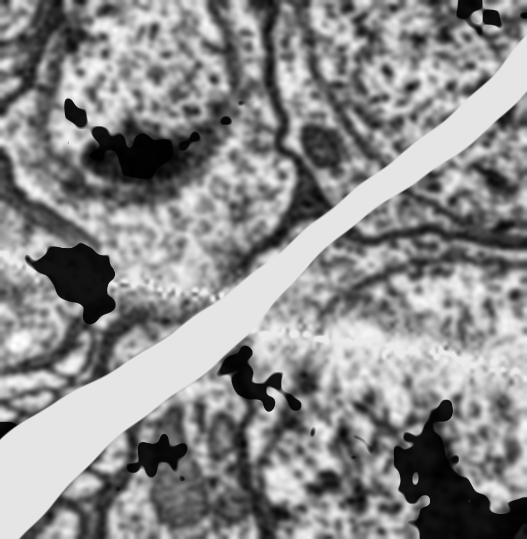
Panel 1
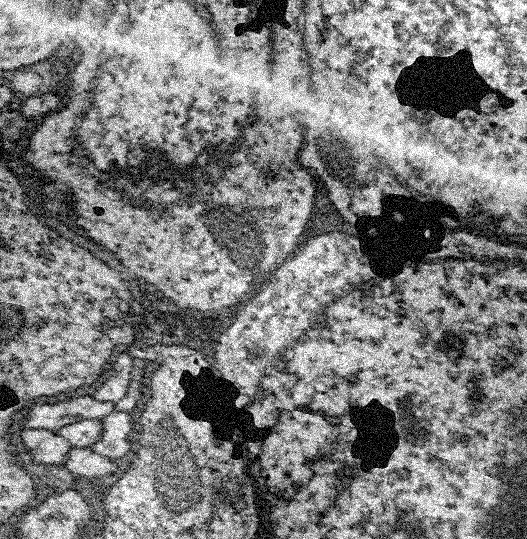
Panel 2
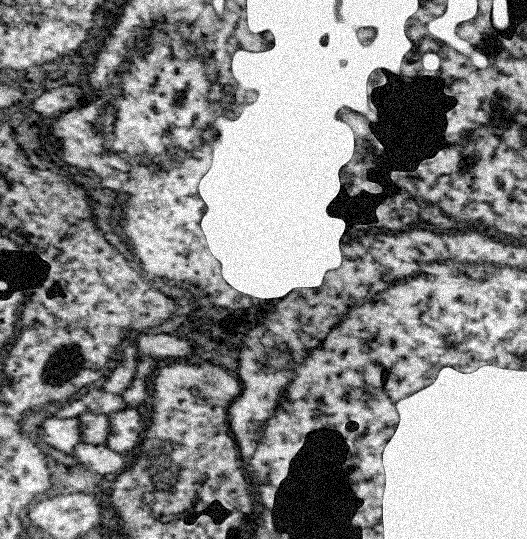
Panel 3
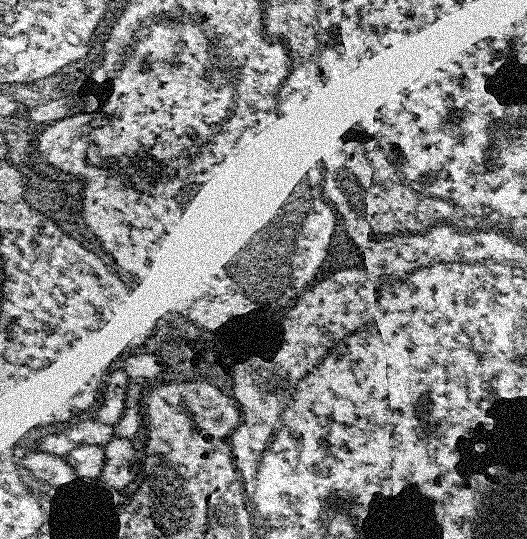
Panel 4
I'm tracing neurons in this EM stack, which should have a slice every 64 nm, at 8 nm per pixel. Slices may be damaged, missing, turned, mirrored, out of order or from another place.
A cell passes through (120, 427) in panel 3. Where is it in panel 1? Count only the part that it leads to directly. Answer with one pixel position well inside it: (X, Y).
(116, 450)

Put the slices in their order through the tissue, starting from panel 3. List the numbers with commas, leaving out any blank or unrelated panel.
3, 4, 2, 1

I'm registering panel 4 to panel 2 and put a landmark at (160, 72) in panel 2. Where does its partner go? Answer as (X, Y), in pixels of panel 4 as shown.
(154, 79)

